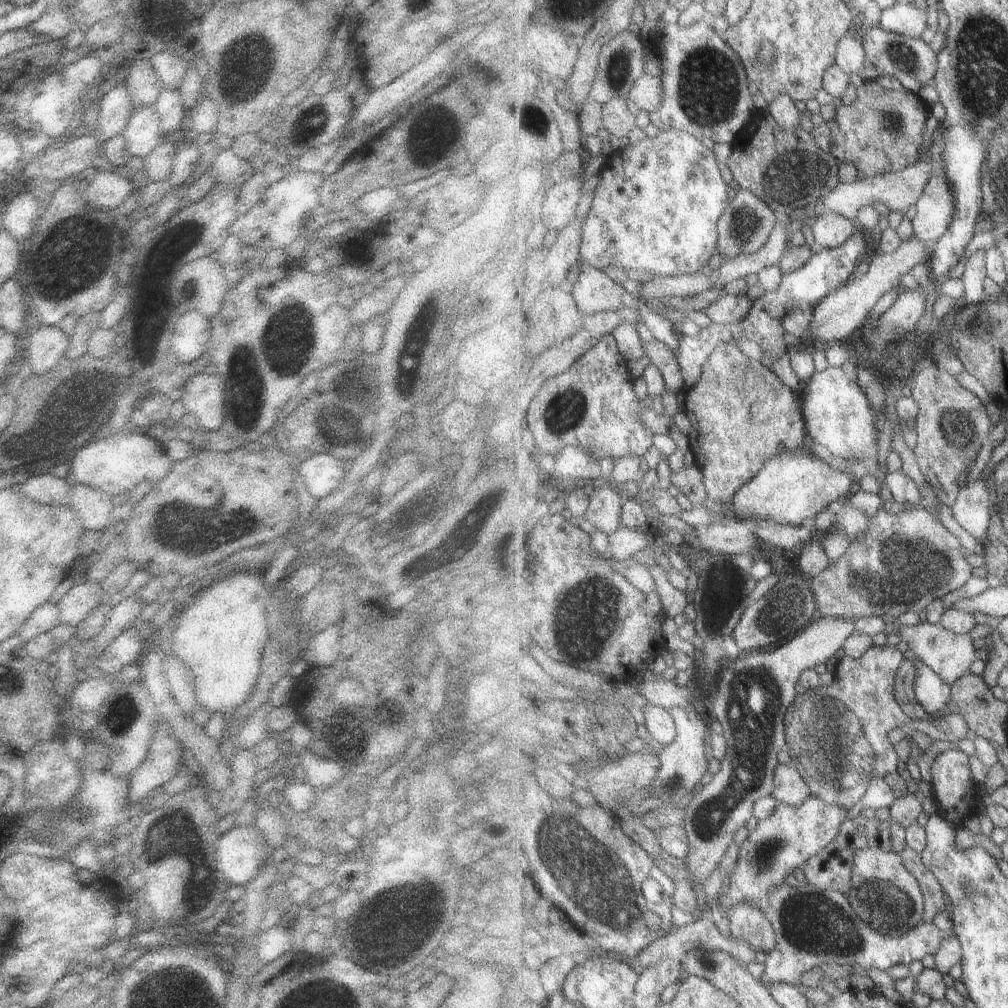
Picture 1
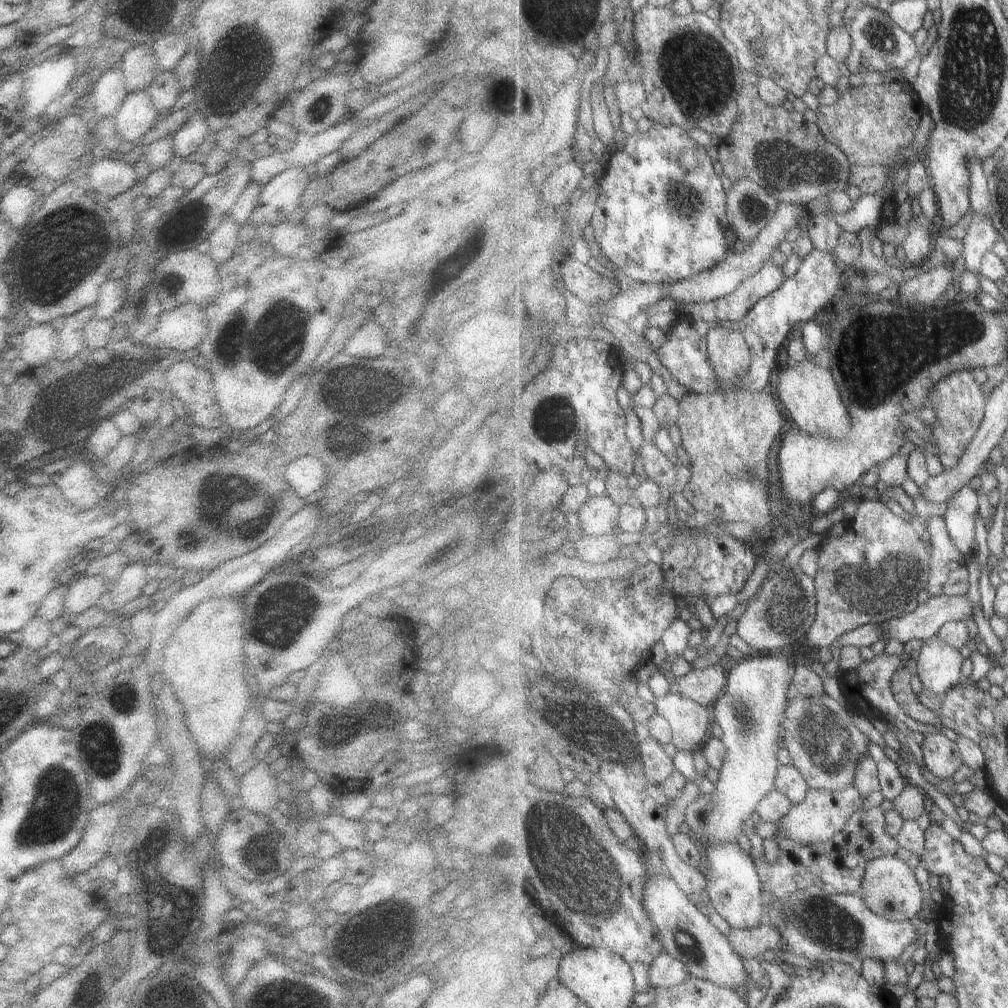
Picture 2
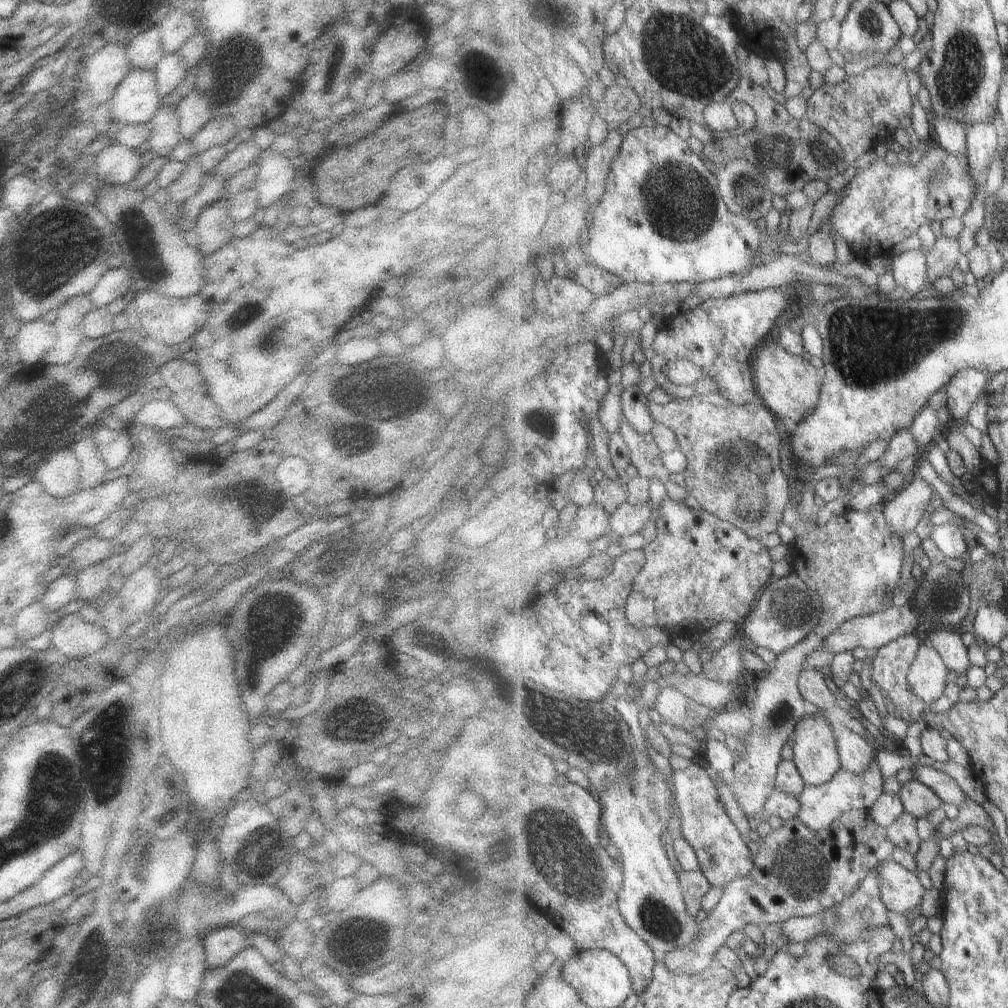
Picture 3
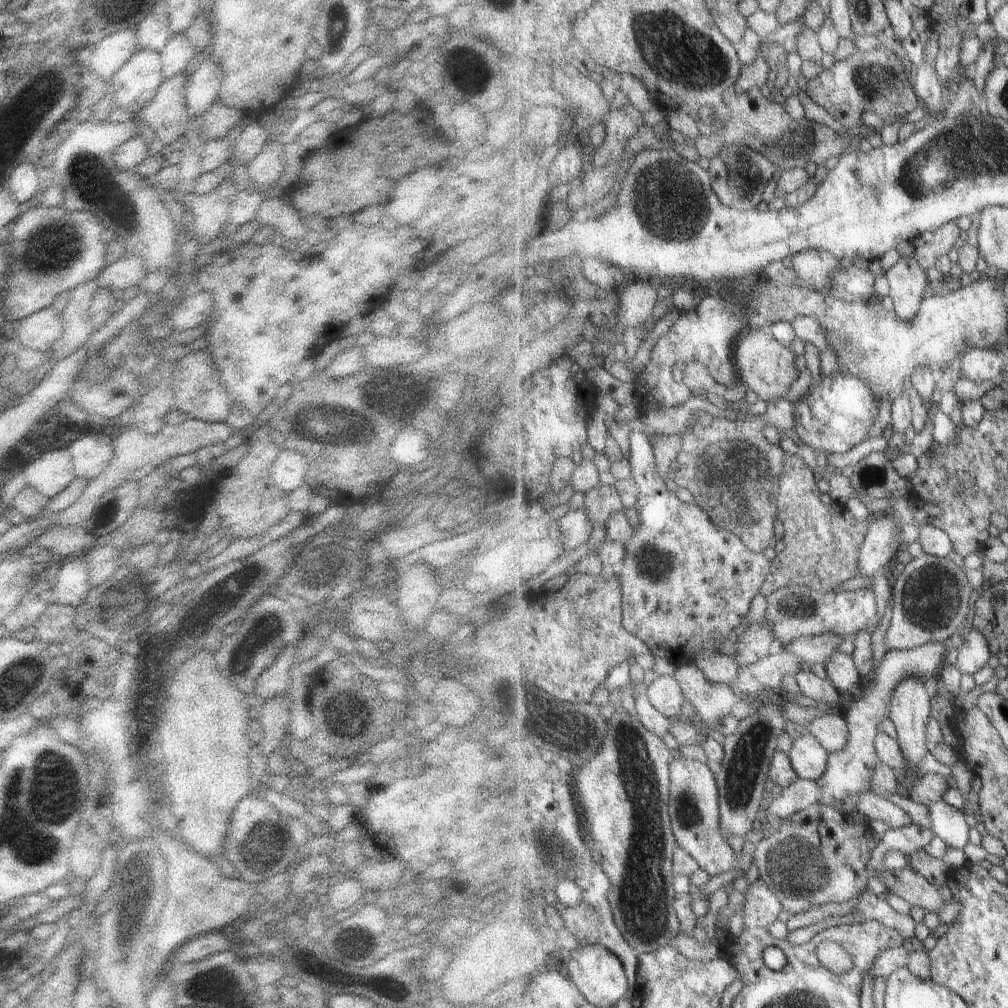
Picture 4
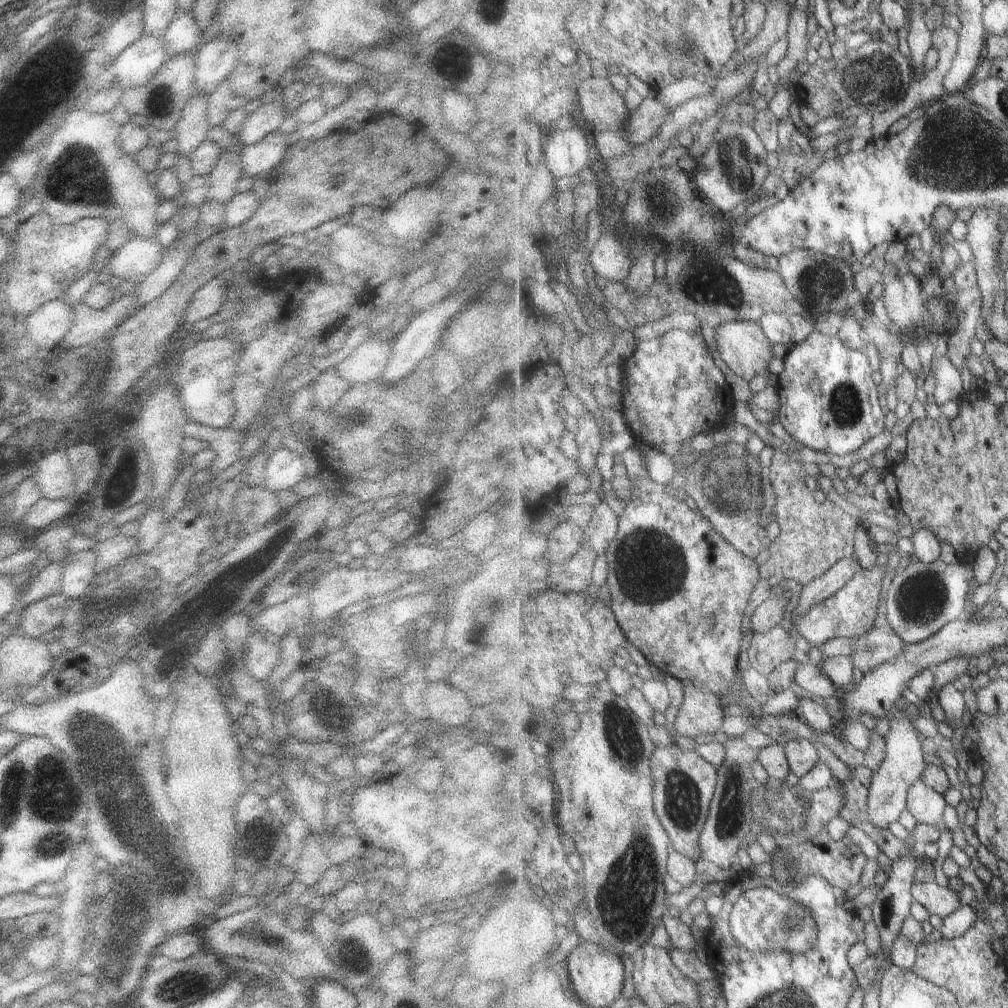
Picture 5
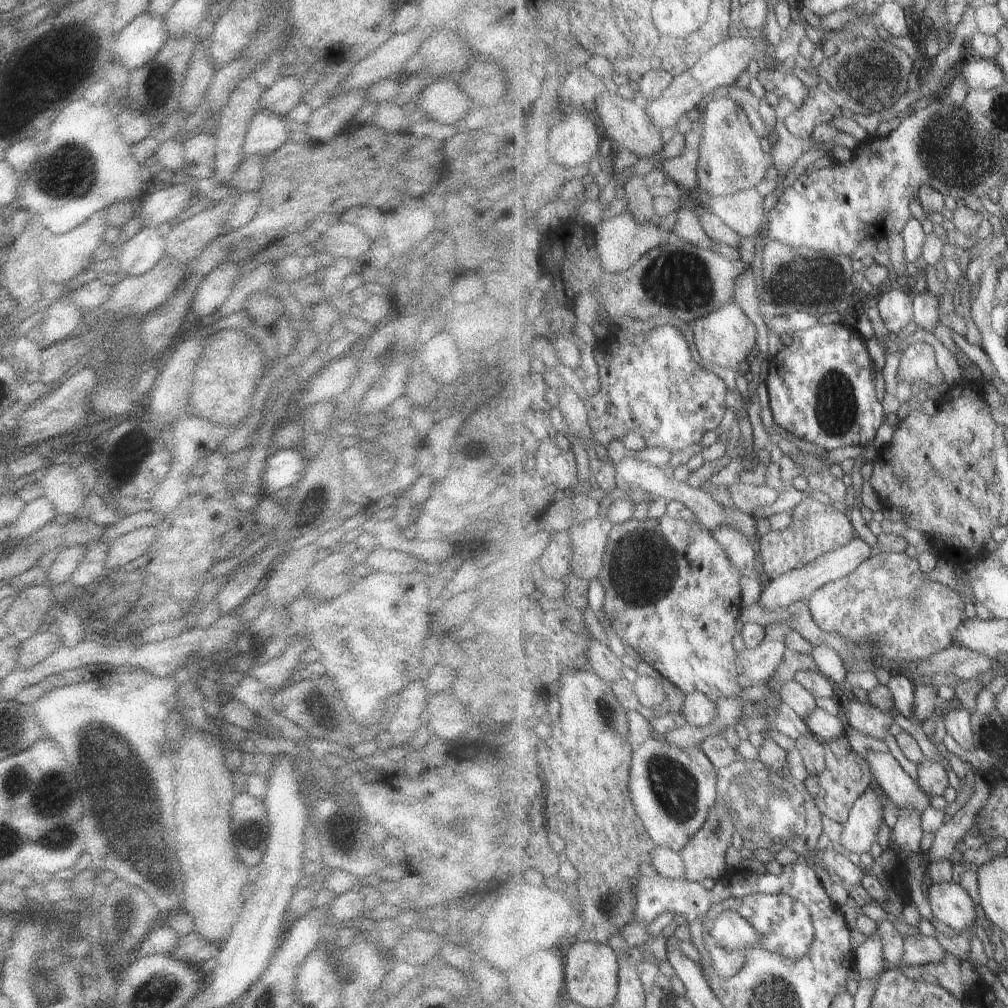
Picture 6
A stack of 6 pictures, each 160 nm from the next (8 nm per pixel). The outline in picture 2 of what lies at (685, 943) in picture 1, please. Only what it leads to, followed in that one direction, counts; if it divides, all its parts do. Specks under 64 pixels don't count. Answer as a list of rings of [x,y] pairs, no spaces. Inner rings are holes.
[[[766,921],[758,928],[732,929],[728,940],[735,953],[742,958],[762,958],[767,950],[779,952],[783,948],[781,932]]]

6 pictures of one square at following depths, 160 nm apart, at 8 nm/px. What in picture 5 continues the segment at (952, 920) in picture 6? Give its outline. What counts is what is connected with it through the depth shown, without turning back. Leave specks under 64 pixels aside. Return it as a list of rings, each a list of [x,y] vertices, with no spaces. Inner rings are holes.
[[[932,879],[918,882],[912,887],[912,901],[925,907],[930,915],[941,918],[954,915],[963,905],[959,902],[959,892],[949,886],[939,886]]]

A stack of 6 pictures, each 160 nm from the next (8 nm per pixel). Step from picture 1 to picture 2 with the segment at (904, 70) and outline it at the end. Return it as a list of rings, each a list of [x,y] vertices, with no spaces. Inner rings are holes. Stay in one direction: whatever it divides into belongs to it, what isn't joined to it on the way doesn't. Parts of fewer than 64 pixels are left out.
[[[859,5],[850,23],[851,52],[847,58],[846,67],[851,72],[864,70],[879,71],[887,77],[894,68],[901,71],[913,60],[913,56],[919,53],[920,48],[915,46],[913,36],[900,28],[887,12],[869,5]]]

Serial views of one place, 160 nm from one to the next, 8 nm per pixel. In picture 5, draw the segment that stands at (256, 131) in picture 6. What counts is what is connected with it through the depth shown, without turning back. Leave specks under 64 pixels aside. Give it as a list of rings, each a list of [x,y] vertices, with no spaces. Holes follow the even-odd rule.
[[[277,130],[266,134],[257,144],[241,146],[243,177],[257,179],[275,170],[288,146],[287,138]]]

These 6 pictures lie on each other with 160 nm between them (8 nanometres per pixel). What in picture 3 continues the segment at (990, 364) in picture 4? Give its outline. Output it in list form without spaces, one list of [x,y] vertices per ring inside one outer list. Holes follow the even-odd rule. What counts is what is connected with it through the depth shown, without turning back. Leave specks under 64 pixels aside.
[[[967,368],[950,380],[944,388],[944,393],[951,419],[968,424],[967,416],[973,404],[977,402],[977,398],[981,396],[980,393],[985,390],[989,378],[993,375],[991,372]]]

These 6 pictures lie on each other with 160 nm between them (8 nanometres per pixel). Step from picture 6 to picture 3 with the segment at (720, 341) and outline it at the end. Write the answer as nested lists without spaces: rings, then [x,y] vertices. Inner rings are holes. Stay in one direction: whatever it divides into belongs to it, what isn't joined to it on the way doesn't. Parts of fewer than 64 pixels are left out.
[[[775,341],[759,345],[752,360],[752,373],[759,397],[777,415],[803,422],[820,403],[824,383],[822,371],[800,355],[787,352]]]

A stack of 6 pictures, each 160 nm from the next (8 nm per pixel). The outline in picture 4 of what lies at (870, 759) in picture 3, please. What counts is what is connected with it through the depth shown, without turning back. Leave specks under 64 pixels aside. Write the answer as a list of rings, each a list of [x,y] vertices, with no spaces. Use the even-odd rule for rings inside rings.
[[[840,710],[825,711],[821,717],[815,717],[807,726],[791,724],[787,732],[793,734],[795,739],[799,734],[813,733],[822,745],[830,752],[839,752],[848,743],[850,732],[846,718]]]

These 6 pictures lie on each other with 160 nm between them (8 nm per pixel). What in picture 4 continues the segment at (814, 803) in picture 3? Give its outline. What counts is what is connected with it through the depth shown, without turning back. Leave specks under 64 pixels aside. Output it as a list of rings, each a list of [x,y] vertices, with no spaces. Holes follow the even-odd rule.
[[[949,637],[946,641],[927,643],[912,649],[887,651],[887,654],[871,672],[869,680],[864,679],[861,686],[862,698],[860,700],[853,698],[847,710],[840,710],[846,718],[850,736],[845,748],[830,754],[827,770],[822,778],[817,781],[820,790],[819,803],[835,807],[837,810],[840,809],[847,815],[856,812],[858,802],[855,800],[863,793],[871,792],[874,768],[881,762],[874,740],[879,733],[879,724],[890,715],[894,688],[902,680],[911,677],[919,677],[929,681],[931,676],[939,675],[945,655],[951,648],[952,643]]]

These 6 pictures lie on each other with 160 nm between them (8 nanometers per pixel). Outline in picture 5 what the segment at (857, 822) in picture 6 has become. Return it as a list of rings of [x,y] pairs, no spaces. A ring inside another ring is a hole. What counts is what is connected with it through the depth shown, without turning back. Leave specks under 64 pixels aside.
[[[893,708],[890,715],[891,728],[886,734],[886,754],[881,766],[873,772],[869,798],[867,798],[868,821],[873,822],[877,828],[887,830],[889,824],[898,820],[907,809],[909,788],[921,778],[928,764],[925,762],[925,752],[921,744],[924,737],[919,734],[915,721],[905,716],[899,708]]]

